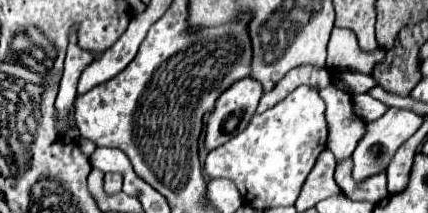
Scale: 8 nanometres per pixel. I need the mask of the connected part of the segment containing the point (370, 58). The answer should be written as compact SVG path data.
M333 29L327 45L327 67L331 71L361 71L371 73L373 65L383 59L385 51L363 53L357 45L357 35L351 29Z

